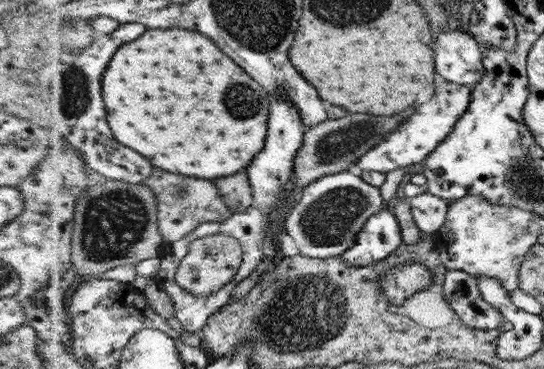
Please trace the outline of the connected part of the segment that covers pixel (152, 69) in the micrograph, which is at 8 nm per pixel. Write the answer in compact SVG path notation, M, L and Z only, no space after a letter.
M157 28L149 29L141 39L135 43L125 45L115 54L113 63L110 63L105 73L105 97L109 107L109 122L112 125L116 137L127 147L137 149L145 157L149 157L157 167L163 167L171 173L183 173L189 177L201 177L201 179L219 179L219 177L230 177L249 169L255 158L266 149L270 134L270 118L272 113L272 93L263 87L242 65L235 63L229 55L225 55L213 39L209 39L203 33L195 33L190 29Z

